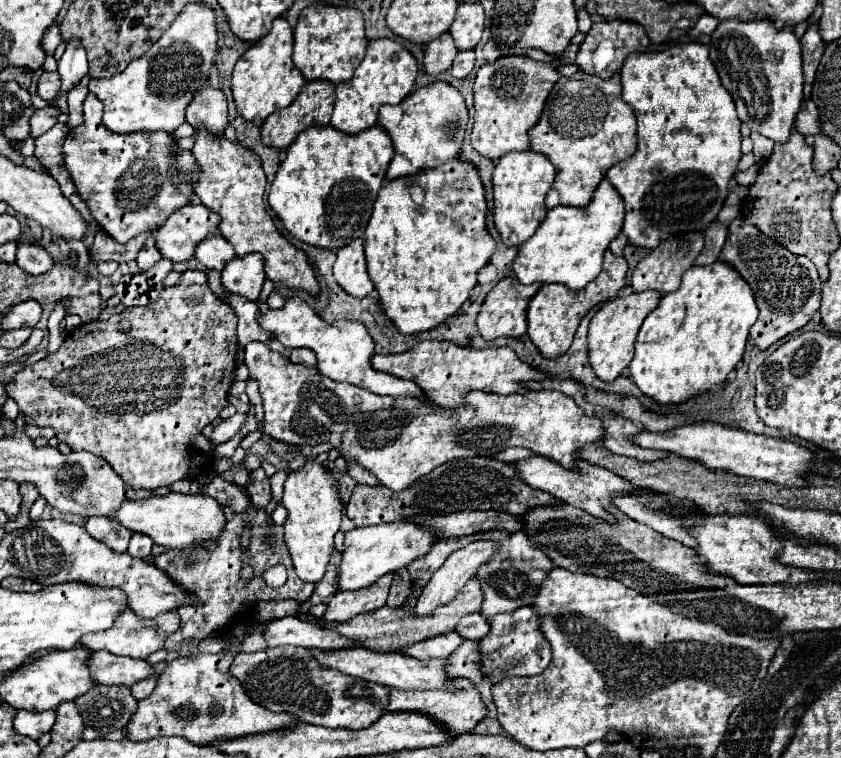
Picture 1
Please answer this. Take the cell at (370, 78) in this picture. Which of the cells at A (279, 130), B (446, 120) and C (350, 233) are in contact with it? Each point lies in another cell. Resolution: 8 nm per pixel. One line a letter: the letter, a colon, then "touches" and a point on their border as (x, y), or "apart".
A: touches (333, 104)
B: touches (391, 104)
C: touches (347, 132)

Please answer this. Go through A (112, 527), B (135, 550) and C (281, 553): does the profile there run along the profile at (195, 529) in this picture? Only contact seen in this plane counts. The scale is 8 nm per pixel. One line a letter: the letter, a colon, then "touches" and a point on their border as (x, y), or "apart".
A: touches (122, 524)
B: touches (144, 534)
C: touches (205, 542)

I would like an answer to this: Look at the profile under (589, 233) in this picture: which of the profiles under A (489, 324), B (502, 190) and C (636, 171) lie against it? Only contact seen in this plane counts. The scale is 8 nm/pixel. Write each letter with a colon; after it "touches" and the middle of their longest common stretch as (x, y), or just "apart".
A: touches (525, 284)
B: touches (535, 230)
C: touches (621, 199)

